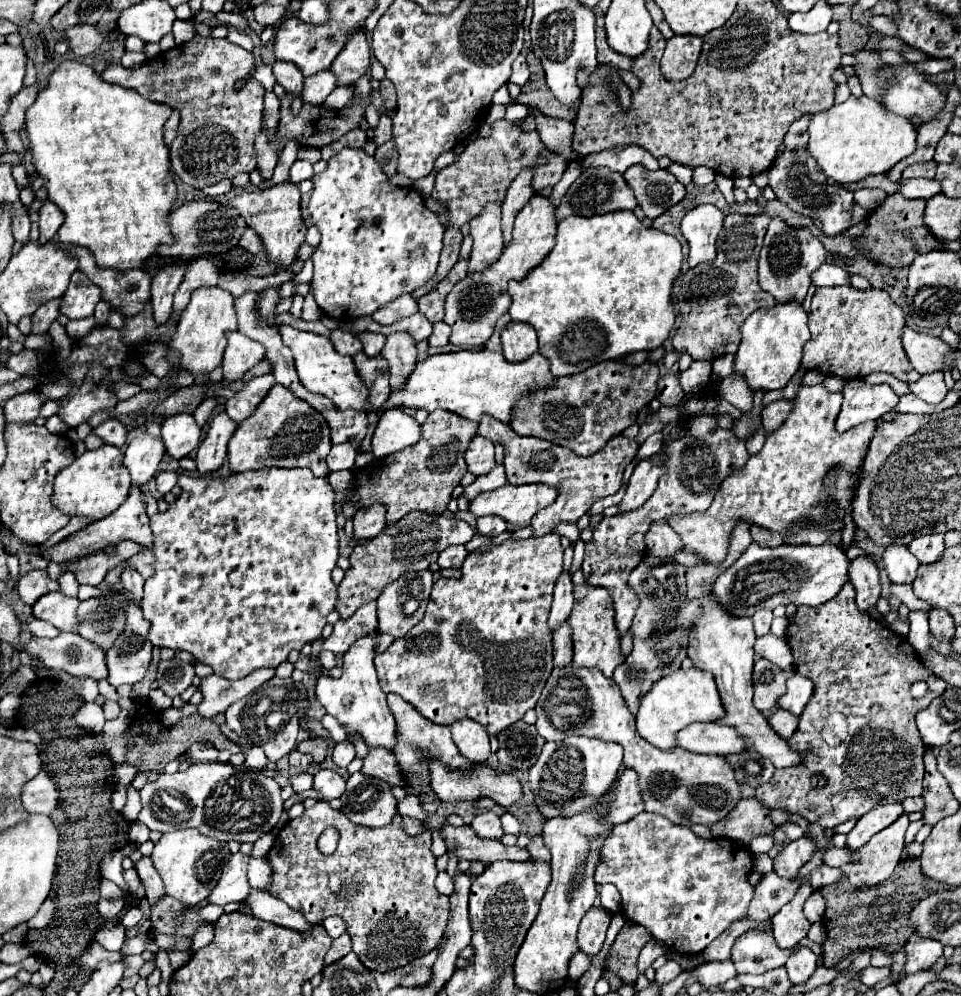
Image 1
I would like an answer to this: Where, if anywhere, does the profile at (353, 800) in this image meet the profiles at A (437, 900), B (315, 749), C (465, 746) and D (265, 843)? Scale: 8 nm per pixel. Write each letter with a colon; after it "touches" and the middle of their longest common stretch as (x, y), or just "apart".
A: touches (365, 825)
B: apart
C: apart
D: apart

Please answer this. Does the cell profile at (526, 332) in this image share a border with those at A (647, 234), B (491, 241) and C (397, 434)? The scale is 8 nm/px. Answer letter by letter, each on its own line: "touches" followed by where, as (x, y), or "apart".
A: touches (532, 327)
B: apart
C: apart

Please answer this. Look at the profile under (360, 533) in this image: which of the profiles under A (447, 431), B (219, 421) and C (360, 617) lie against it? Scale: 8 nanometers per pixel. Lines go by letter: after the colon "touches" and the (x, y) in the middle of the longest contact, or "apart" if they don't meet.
A: touches (378, 502)
B: apart
C: apart

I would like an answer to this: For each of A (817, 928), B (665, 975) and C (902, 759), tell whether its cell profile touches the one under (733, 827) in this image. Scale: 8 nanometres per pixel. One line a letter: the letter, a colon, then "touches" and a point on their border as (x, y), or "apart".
A: apart
B: apart
C: touches (762, 802)

